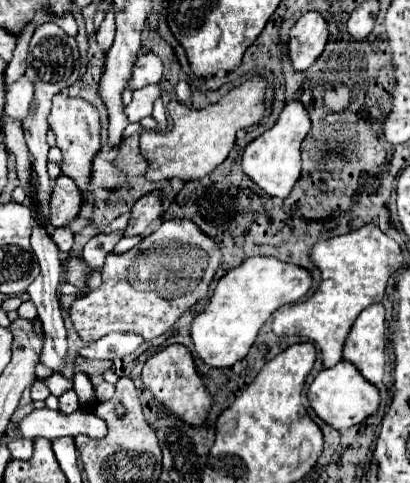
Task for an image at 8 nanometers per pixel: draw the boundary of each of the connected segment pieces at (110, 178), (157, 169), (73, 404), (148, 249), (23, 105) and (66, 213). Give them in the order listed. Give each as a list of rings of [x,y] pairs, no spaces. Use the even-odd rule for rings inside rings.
[[[98,155],[94,159],[92,165],[92,181],[90,187],[106,187],[106,189],[118,189],[118,187],[126,187],[128,179],[126,175],[110,161],[106,161],[102,155]]]
[[[252,77],[244,81],[240,87],[234,87],[218,103],[204,107],[200,111],[190,109],[180,101],[170,101],[168,103],[168,115],[172,119],[170,131],[160,133],[146,129],[140,135],[140,151],[148,161],[146,179],[162,181],[176,177],[182,181],[200,181],[202,177],[212,173],[230,155],[236,143],[236,131],[256,125],[262,119],[264,89],[266,89],[266,81],[262,77]]]
[[[70,389],[59,397],[59,411],[62,414],[69,415],[80,407],[77,393]]]
[[[164,221],[136,249],[106,257],[100,287],[72,301],[70,321],[86,343],[98,341],[112,331],[136,333],[144,341],[152,341],[166,333],[186,309],[206,297],[220,259],[220,247],[192,221]]]
[[[24,75],[12,83],[12,89],[6,91],[6,109],[4,113],[14,119],[24,119],[28,115],[28,105],[34,99],[34,87]]]
[[[60,175],[56,179],[48,205],[50,205],[48,223],[52,227],[64,227],[78,215],[82,207],[82,193],[70,177]]]

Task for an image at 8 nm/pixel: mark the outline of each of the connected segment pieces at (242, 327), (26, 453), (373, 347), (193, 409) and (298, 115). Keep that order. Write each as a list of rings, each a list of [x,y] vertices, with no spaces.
[[[250,257],[240,267],[228,271],[216,285],[208,307],[196,315],[190,337],[198,357],[216,369],[232,367],[250,351],[260,327],[282,305],[300,301],[312,285],[306,269],[282,263],[276,257]]]
[[[14,439],[10,441],[8,445],[10,453],[14,459],[22,459],[22,461],[28,461],[32,457],[32,451],[34,451],[34,443],[30,439]]]
[[[374,303],[354,321],[342,355],[356,365],[366,381],[380,385],[384,379],[384,347],[384,305]]]
[[[170,345],[170,347],[162,349],[160,353],[156,353],[154,357],[150,357],[144,365],[142,381],[154,393],[156,401],[164,409],[172,411],[176,417],[180,417],[182,421],[186,421],[190,425],[204,423],[208,409],[214,403],[202,383],[202,375],[196,371],[196,365],[192,361],[190,351],[184,345]]]
[[[292,101],[288,103],[278,121],[274,123],[274,127],[270,127],[268,131],[264,131],[260,137],[256,137],[242,155],[242,171],[262,189],[266,191],[270,197],[288,197],[288,193],[292,191],[294,183],[300,177],[300,145],[306,137],[306,133],[310,131],[310,117],[306,113],[306,109],[302,107],[300,101]]]

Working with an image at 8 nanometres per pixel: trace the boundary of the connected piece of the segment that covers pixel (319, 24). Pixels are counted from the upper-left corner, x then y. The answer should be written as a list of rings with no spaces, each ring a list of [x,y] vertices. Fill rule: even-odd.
[[[304,13],[288,33],[288,59],[294,71],[306,71],[324,51],[328,41],[328,23],[316,13]]]

